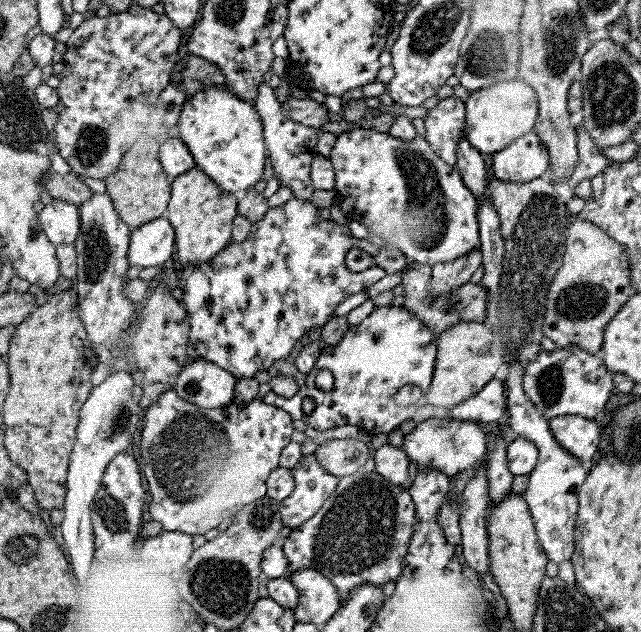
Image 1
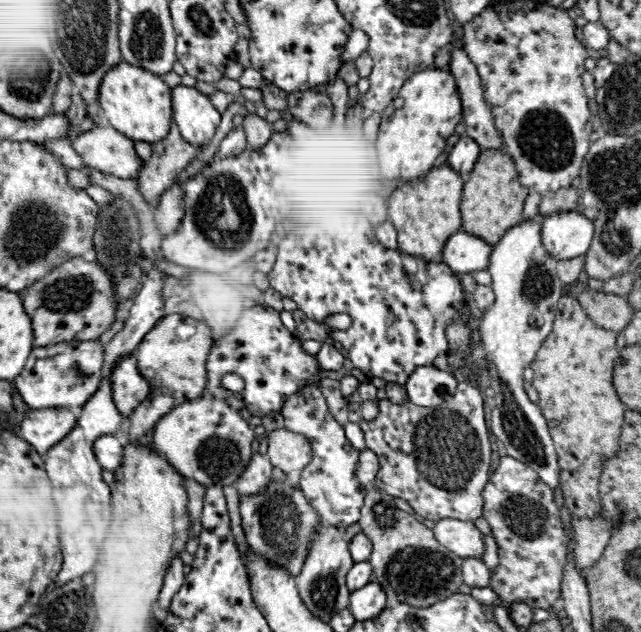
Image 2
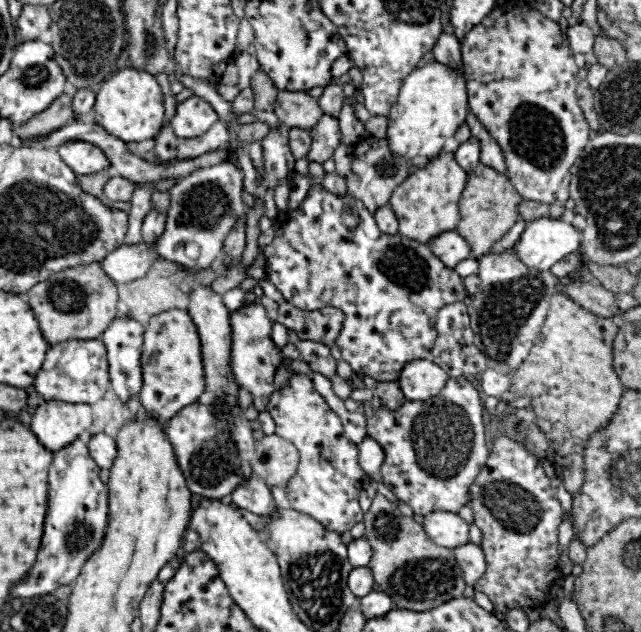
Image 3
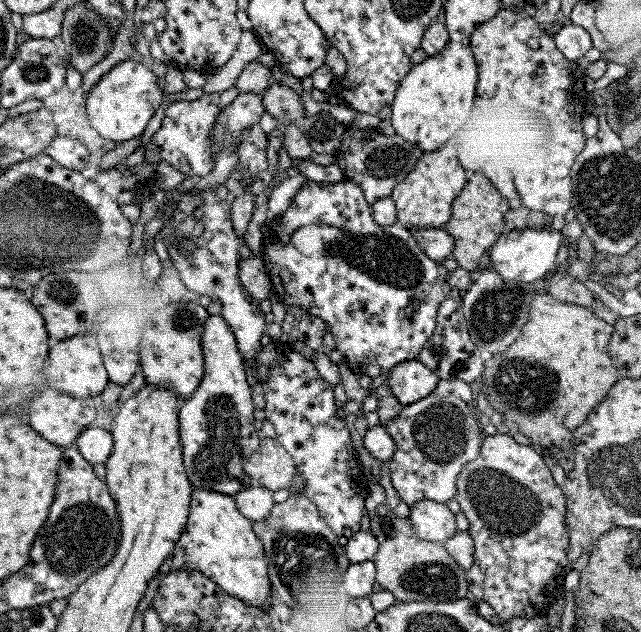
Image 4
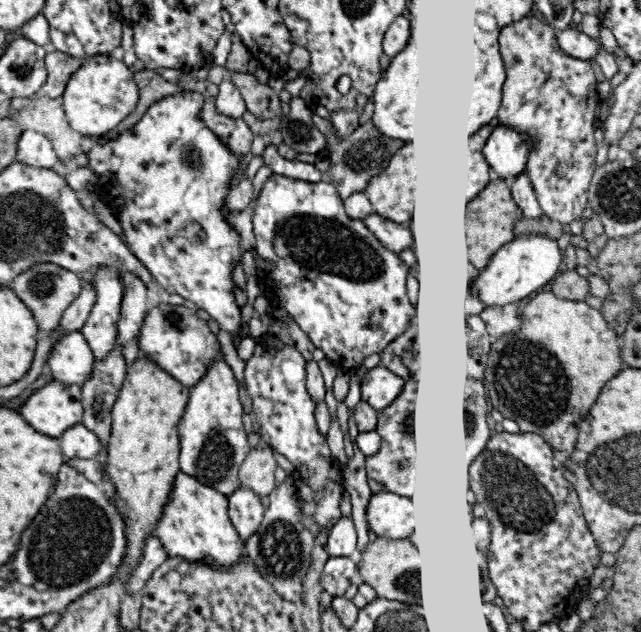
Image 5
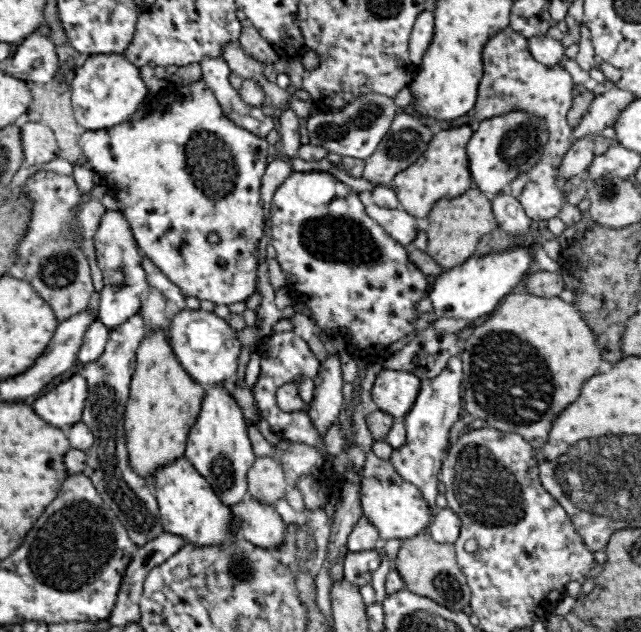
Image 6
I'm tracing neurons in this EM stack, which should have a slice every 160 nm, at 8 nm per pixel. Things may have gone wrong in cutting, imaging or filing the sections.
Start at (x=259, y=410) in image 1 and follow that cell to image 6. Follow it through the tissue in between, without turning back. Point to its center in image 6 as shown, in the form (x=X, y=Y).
(x=427, y=424)

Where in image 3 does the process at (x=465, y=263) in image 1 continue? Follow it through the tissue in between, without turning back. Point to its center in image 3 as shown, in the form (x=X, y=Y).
(x=212, y=440)

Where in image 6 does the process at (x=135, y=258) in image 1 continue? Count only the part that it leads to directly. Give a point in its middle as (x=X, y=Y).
(x=401, y=226)

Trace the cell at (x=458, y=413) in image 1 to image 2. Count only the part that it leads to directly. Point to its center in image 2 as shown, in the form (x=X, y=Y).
(x=128, y=389)

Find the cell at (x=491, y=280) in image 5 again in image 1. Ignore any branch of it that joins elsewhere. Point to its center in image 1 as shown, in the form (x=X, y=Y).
(x=62, y=221)

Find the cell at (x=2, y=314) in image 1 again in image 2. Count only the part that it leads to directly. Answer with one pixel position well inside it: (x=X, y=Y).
(x=614, y=312)

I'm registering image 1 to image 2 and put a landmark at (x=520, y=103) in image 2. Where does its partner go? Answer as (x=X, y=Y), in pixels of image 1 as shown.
(x=123, y=108)

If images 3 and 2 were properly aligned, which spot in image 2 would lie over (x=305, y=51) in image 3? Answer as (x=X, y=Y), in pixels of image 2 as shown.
(x=301, y=47)

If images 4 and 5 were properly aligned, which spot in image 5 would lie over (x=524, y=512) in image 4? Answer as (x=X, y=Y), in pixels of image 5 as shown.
(x=545, y=511)

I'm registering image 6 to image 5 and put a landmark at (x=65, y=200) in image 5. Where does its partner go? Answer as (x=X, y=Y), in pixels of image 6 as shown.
(x=85, y=199)

